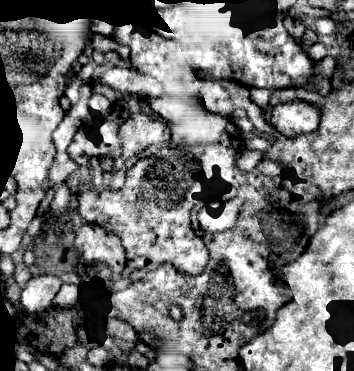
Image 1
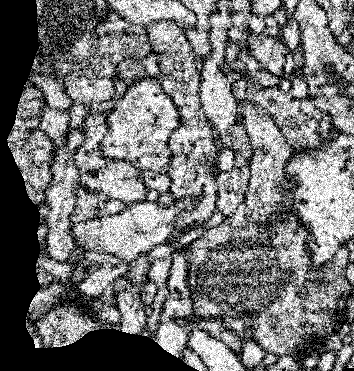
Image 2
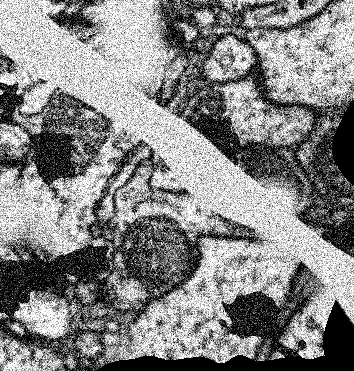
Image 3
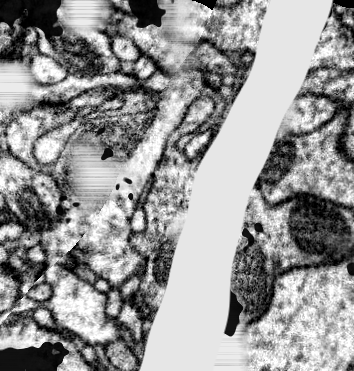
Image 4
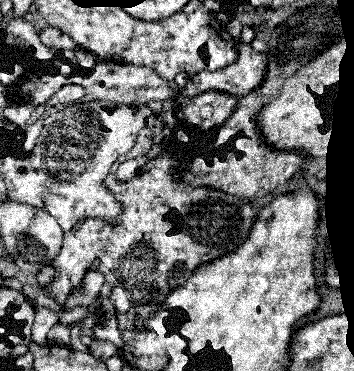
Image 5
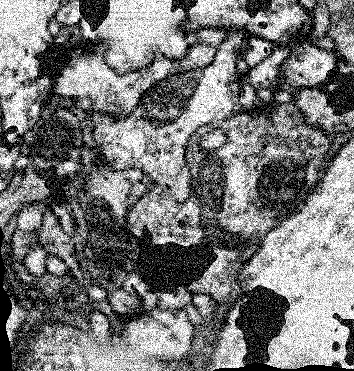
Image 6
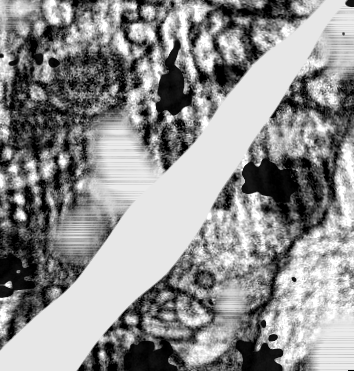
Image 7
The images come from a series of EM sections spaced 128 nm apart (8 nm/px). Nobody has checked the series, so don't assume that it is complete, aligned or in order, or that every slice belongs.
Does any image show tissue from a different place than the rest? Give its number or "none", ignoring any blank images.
2

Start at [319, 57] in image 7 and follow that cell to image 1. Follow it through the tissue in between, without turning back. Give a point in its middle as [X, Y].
[293, 119]

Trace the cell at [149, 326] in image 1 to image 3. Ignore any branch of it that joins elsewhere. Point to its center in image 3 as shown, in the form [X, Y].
[157, 235]

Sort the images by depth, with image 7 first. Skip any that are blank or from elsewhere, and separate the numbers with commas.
7, 6, 1, 5, 4, 3

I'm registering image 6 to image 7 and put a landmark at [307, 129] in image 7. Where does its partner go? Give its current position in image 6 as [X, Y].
[308, 131]

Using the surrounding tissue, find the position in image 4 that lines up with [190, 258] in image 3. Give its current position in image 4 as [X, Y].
[272, 292]

